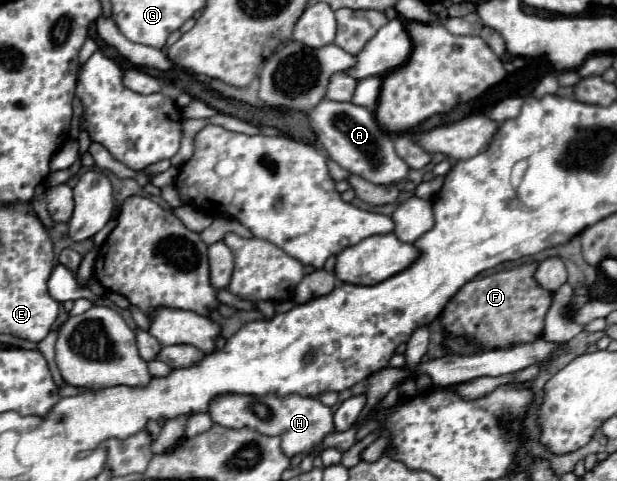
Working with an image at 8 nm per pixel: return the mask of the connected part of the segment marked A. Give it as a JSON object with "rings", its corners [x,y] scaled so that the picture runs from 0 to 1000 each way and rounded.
{"rings":[[[524,206],[498,239],[517,289],[517,301],[566,360],[582,364],[608,385],[640,385],[660,372],[663,343],[640,318],[640,281],[618,268],[608,239],[592,222]]]}

